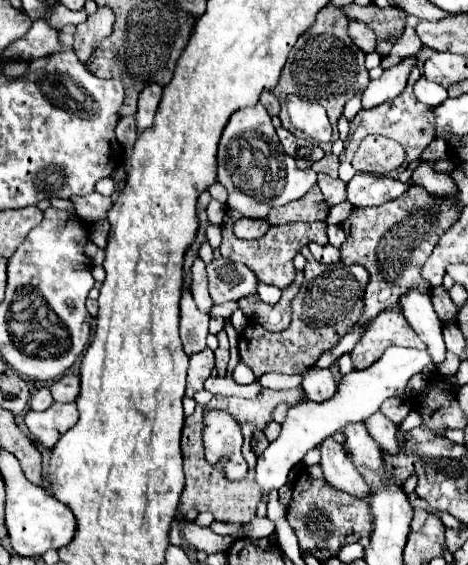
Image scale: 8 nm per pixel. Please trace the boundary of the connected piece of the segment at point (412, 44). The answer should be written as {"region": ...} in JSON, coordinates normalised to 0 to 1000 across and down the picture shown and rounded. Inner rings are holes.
{"region":[[[868,28],[868,50],[863,50],[863,60],[850,67],[850,74],[838,81],[833,96],[816,103],[816,120],[829,124],[833,117],[846,117],[855,113],[868,99],[880,99],[880,96],[897,96],[910,88],[910,81],[902,78],[902,71],[893,71],[889,57],[885,57],[885,42],[893,42],[889,28]]]}

